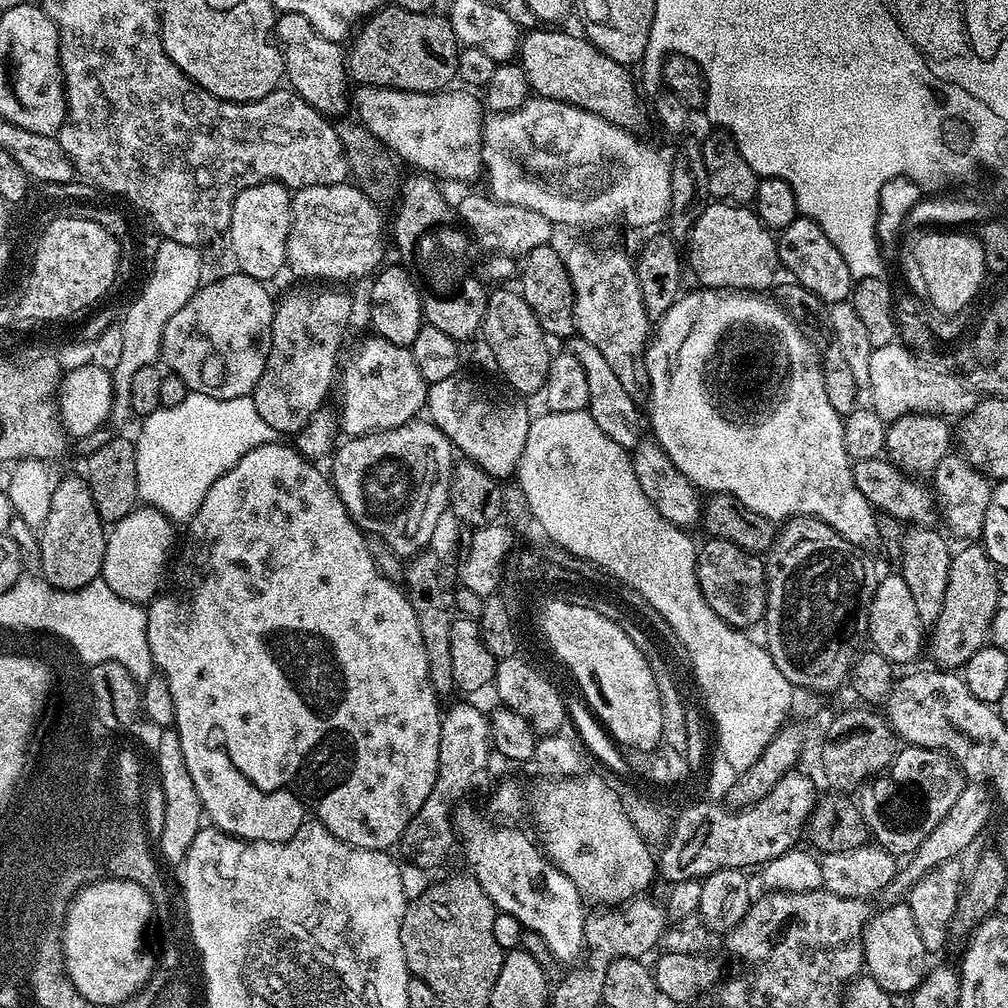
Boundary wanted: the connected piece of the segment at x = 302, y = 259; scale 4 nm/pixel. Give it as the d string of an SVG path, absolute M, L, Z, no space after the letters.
M355 183L343 184L319 184L318 186L306 186L295 189L292 197L292 221L290 222L290 234L286 242L286 268L290 273L301 276L304 280L324 280L320 282L332 282L328 280L360 280L363 276L371 277L381 267L380 259L384 256L384 224L380 221L381 209L372 203L372 199L364 193Z

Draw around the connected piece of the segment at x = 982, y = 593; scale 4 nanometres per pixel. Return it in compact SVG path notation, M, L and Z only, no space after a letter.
M966 544L953 553L942 610L930 630L928 651L942 670L961 669L980 648L985 647L989 626L1000 607L1002 597L997 584L996 567L983 545Z

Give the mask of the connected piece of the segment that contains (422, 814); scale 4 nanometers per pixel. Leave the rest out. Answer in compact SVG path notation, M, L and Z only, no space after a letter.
M456 704L449 712L447 709L443 713L440 721L440 745L438 746L438 754L442 759L434 782L434 790L430 790L430 798L426 798L422 810L418 810L418 814L414 814L414 818L410 818L410 826L406 826L398 845L399 851L402 850L408 855L410 863L417 864L420 868L436 868L447 858L452 850L452 840L454 844L452 813L463 801L460 799L479 782L480 775L488 768L488 755L491 757L493 752L492 728L488 725L486 712L475 708L472 704Z

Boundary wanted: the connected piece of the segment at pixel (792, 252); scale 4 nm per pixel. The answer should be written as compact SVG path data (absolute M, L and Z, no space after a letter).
M797 215L796 220L779 233L778 247L783 271L788 271L795 283L806 286L806 290L823 300L825 305L842 303L851 297L854 281L850 266L846 266L842 254L838 254L838 246L826 238L826 230L822 230L818 222Z

